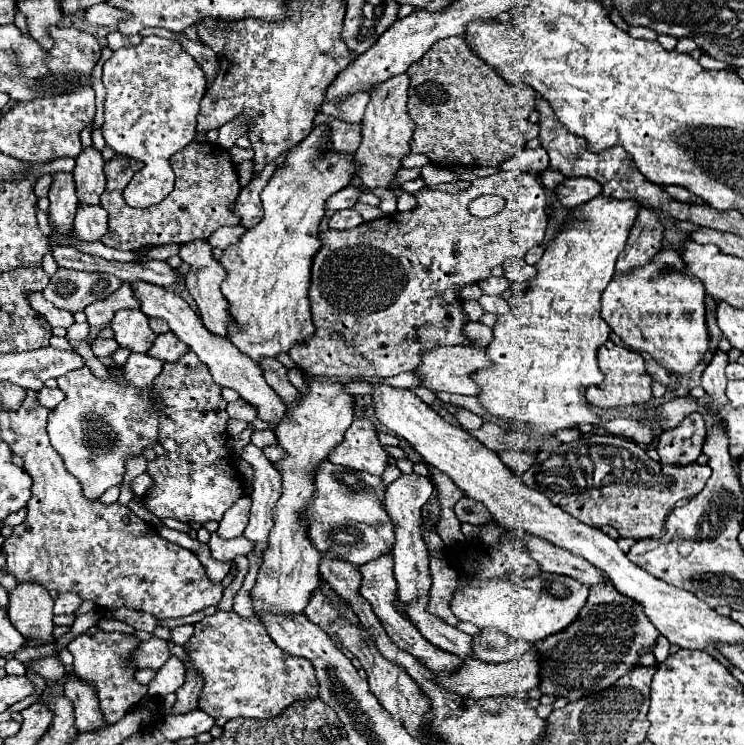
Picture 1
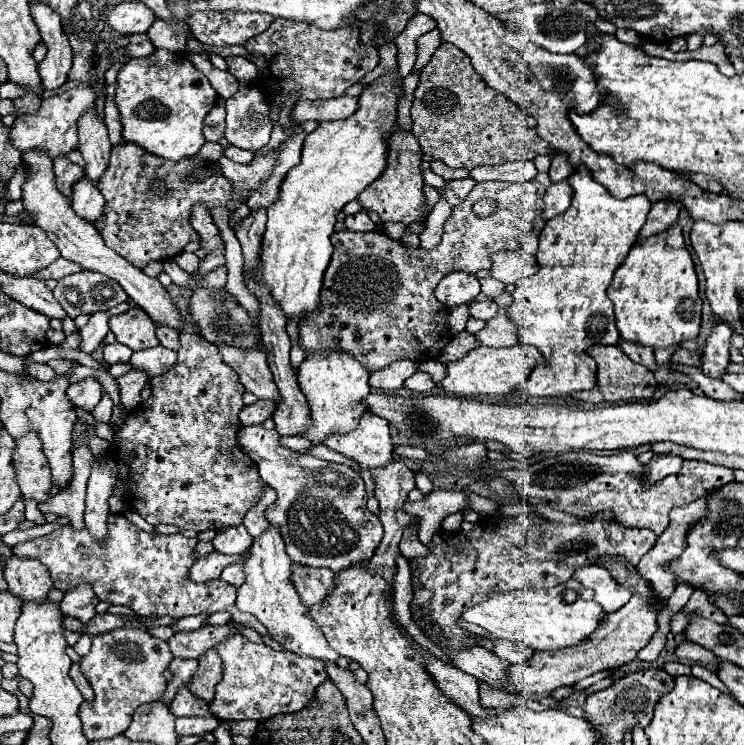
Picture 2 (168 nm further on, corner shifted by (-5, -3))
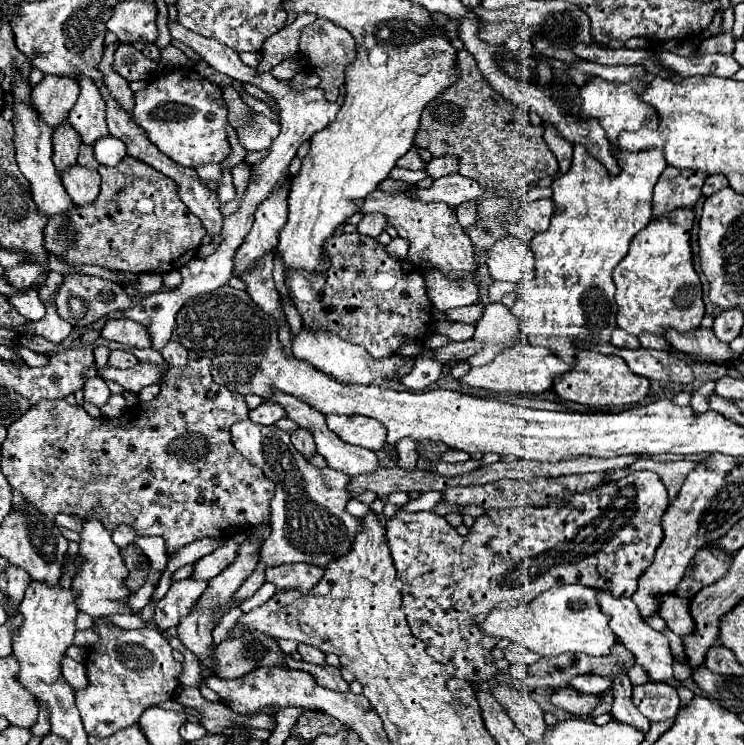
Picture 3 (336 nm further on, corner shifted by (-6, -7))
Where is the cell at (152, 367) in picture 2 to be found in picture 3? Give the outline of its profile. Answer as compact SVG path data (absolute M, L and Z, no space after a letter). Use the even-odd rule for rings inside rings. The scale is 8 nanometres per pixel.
M138 362L136 366L126 368L126 370L106 366L104 370L100 370L100 378L116 382L124 390L138 394L144 386L156 384L160 380L160 370L154 364L148 364L148 362Z

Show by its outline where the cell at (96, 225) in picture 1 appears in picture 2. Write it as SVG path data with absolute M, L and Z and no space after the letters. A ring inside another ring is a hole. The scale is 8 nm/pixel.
M79 180L73 188L73 202L71 202L75 214L83 220L89 220L95 224L103 216L103 206L105 198L103 194L89 182L89 180Z

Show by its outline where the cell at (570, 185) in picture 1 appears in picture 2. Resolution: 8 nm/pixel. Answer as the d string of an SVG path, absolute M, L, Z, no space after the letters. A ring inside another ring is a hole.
M567 180L551 184L545 192L545 198L543 198L543 202L545 202L543 216L547 220L559 216L561 212L565 212L571 206L571 200L573 200L573 192L571 192L571 184Z

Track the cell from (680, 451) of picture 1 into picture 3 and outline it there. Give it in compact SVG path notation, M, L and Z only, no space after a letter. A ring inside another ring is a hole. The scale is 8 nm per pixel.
M642 470L642 472L634 472L634 474L628 474L628 476L620 478L620 482L600 484L600 488L594 488L592 492L576 492L576 494L564 498L564 500L556 500L556 504L546 504L544 508L532 508L532 506L524 508L522 506L522 508L488 510L486 514L476 518L476 522L470 528L468 536L460 536L456 532L456 528L452 528L442 516L436 516L434 512L406 512L406 510L398 510L392 518L386 520L386 538L388 538L388 548L390 548L390 554L392 554L398 578L402 582L402 610L406 614L408 626L410 626L412 634L418 636L426 644L426 652L436 662L440 662L444 666L444 674L446 676L458 680L458 684L470 682L472 688L474 688L474 684L488 682L490 678L494 678L498 674L498 668L494 666L494 658L492 658L492 648L496 646L496 640L492 636L482 632L480 620L484 620L484 616L488 616L488 612L492 608L510 608L510 606L528 604L536 596L546 592L548 588L564 586L564 584L584 584L584 586L590 586L590 588L596 588L596 590L610 590L612 596L616 596L616 598L620 598L620 596L632 598L632 594L636 592L636 586L638 586L638 578L652 564L656 548L660 546L660 540L662 540L660 518L662 518L666 508L668 508L668 492L666 492L662 480L658 478L658 474Z

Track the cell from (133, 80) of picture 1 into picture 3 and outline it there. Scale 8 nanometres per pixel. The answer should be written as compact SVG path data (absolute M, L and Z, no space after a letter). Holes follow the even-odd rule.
M176 70L162 78L154 78L148 86L134 94L134 118L142 126L152 144L180 166L198 168L202 164L220 164L230 156L226 134L228 108L222 98L222 88L200 78L198 72Z

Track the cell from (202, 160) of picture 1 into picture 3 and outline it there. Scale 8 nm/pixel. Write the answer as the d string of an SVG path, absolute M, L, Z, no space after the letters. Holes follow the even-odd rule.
M124 156L118 166L100 166L100 176L102 188L92 204L72 206L68 212L48 218L44 228L48 254L70 266L94 264L138 274L180 270L198 254L206 231L181 201L172 178L130 156Z

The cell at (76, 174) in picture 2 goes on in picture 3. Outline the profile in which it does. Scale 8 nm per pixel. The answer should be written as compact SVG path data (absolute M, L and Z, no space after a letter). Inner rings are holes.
M68 122L54 130L54 134L52 134L52 148L54 148L52 160L54 160L54 166L58 168L58 172L76 164L80 142L82 142L80 134Z

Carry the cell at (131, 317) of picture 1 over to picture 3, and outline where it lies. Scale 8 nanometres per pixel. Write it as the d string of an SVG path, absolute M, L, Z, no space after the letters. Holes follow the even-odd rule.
M118 318L118 320L108 320L106 326L100 330L100 336L110 342L118 342L124 346L132 348L150 348L150 336L148 330L128 318Z

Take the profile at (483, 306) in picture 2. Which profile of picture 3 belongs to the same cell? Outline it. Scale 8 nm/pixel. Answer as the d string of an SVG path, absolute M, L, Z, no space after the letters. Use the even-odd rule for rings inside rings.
M474 304L474 306L464 306L464 308L450 308L448 312L444 312L452 322L466 322L466 324L476 324L482 316L484 308Z

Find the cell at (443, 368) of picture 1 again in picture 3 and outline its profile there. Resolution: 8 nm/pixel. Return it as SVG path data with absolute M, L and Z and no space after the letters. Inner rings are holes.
M514 346L502 350L490 364L482 368L472 368L466 376L460 378L462 384L468 384L472 388L482 390L494 390L494 392L522 392L522 394L540 394L544 390L552 388L552 380L564 372L568 372L572 366L562 362L554 352L548 352L548 348L536 348L536 346Z

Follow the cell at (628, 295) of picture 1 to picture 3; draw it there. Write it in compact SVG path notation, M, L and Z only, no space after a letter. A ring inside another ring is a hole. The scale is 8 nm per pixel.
M676 208L660 220L650 220L630 242L626 258L614 270L618 304L618 326L628 334L650 332L664 336L668 328L678 330L680 334L690 332L700 326L704 316L702 302L702 284L694 270L690 236L694 226L692 208Z

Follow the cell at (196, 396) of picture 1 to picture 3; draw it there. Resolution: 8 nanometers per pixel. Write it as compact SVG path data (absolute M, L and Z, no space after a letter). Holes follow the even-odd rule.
M190 354L188 366L168 370L166 378L160 384L160 394L154 400L138 402L136 406L128 408L120 418L104 418L104 416L92 418L82 406L70 406L66 400L40 400L22 418L18 418L14 424L8 426L8 436L2 444L2 472L4 472L4 476L8 478L12 488L22 492L22 496L26 500L30 500L50 520L54 520L56 514L64 512L64 514L80 516L84 520L100 520L104 524L104 528L108 528L110 532L114 532L114 528L118 528L120 524L126 524L136 532L136 536L162 536L166 542L168 556L172 556L182 546L188 546L190 542L196 542L200 538L210 536L210 538L226 540L232 534L248 532L250 528L268 522L268 508L270 508L270 500L274 496L274 484L272 484L272 480L268 480L264 476L264 472L260 472L260 468L256 468L254 464L244 460L244 456L240 456L240 452L236 452L236 448L230 440L230 426L238 420L248 418L250 408L246 406L244 396L240 396L238 392L232 392L224 386L214 384L212 374L210 374L210 366L212 366L212 362L208 358Z

